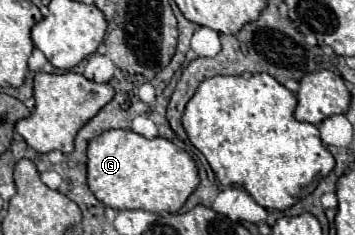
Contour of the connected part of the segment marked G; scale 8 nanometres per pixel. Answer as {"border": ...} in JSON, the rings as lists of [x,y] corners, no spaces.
{"border":[[[107,130],[89,142],[87,184],[97,200],[117,210],[177,212],[199,184],[193,158],[165,138],[145,138],[133,130]]]}

